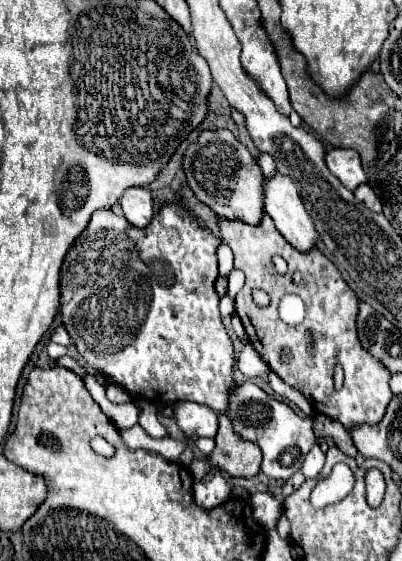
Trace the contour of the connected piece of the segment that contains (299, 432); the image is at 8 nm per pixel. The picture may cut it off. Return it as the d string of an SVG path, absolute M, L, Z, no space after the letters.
M244 381L228 389L228 411L226 415L232 419L234 433L244 439L252 441L256 439L260 451L262 451L262 471L270 479L288 479L292 477L300 467L310 451L310 447L316 443L316 437L312 433L312 419L314 417L298 417L292 407L288 407L282 401L276 401L268 397L258 385Z

